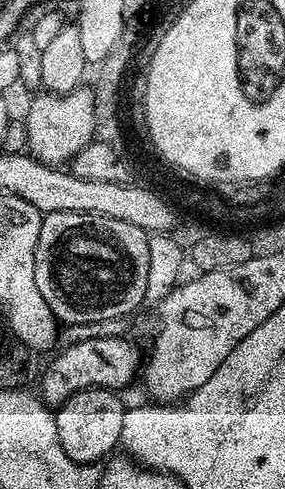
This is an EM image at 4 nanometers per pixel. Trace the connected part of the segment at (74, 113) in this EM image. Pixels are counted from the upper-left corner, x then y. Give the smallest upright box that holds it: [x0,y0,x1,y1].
[25,87,95,167]

